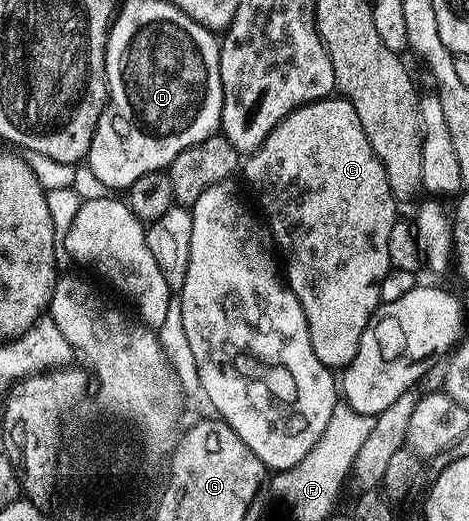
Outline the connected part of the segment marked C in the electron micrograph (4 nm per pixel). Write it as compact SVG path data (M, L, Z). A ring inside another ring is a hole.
M330 97L328 99L317 99L314 103L305 103L299 109L295 109L263 141L263 145L258 151L252 152L244 160L245 179L249 182L249 187L253 190L253 195L257 198L257 203L261 206L260 214L269 218L268 230L271 232L271 239L285 250L285 263L283 259L283 275L287 280L290 291L295 293L299 305L303 305L303 313L307 317L307 329L311 333L311 349L315 349L315 357L323 361L323 365L330 369L343 369L359 353L359 341L371 321L371 317L381 306L381 282L383 277L391 269L389 254L387 253L387 241L391 241L391 229L393 224L398 222L397 207L398 200L394 199L391 193L391 185L387 185L387 173L375 153L371 149L371 141L367 141L367 133L363 133L363 125L359 125L359 113L346 101L344 97Z

